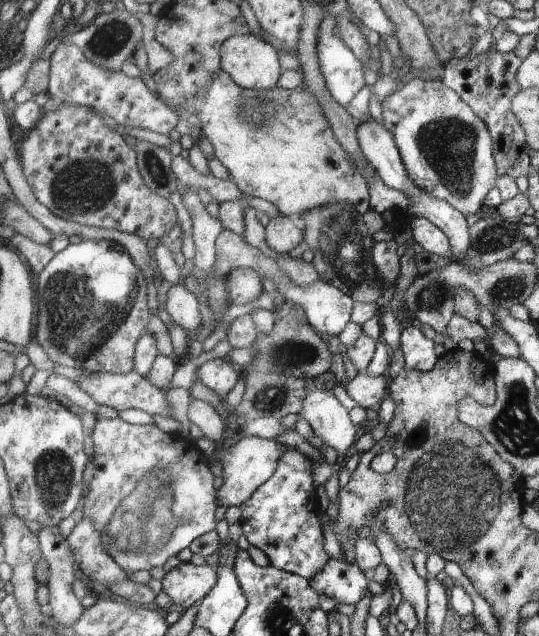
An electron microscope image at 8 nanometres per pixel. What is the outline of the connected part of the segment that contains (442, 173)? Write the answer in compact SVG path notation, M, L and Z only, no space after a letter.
M414 78L408 83L404 84L397 92L392 92L387 98L381 101L382 107L382 125L393 135L396 147L400 152L400 157L403 166L406 168L408 177L413 181L413 184L425 191L428 195L431 195L437 200L445 201L449 203L452 207L455 207L462 215L476 215L485 214L486 209L484 203L486 202L487 195L491 193L492 189L496 187L495 181L500 176L498 174L498 167L494 165L494 158L492 157L492 143L491 132L487 127L487 124L483 122L483 119L479 118L479 115L475 114L475 111L460 97L460 95L453 89L449 88L447 84L442 81L437 80L423 80L422 78Z

